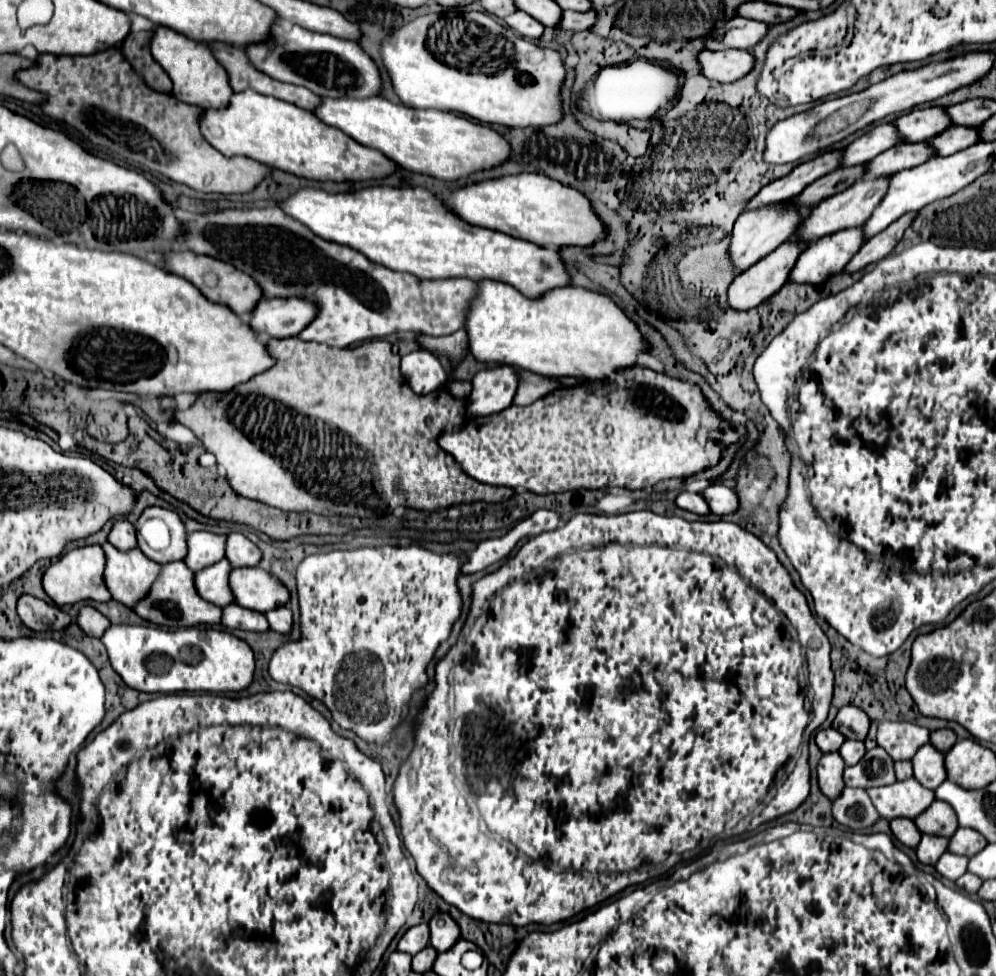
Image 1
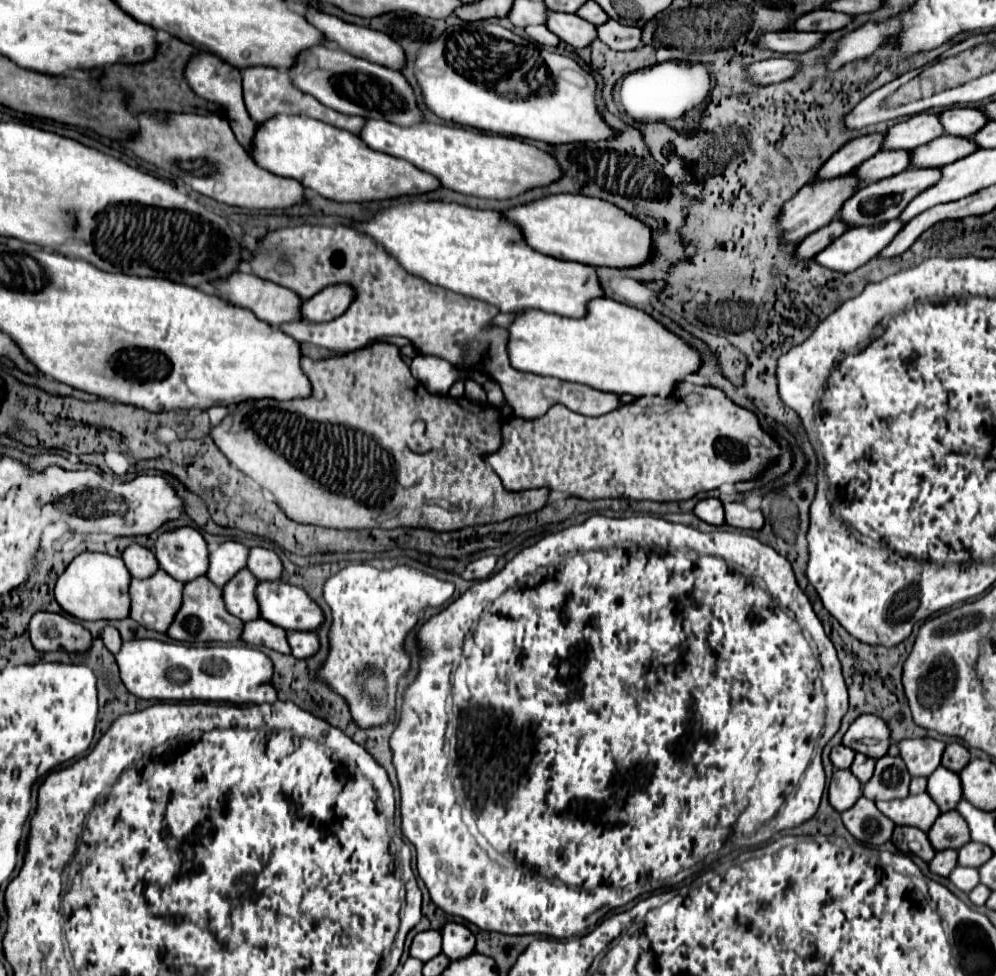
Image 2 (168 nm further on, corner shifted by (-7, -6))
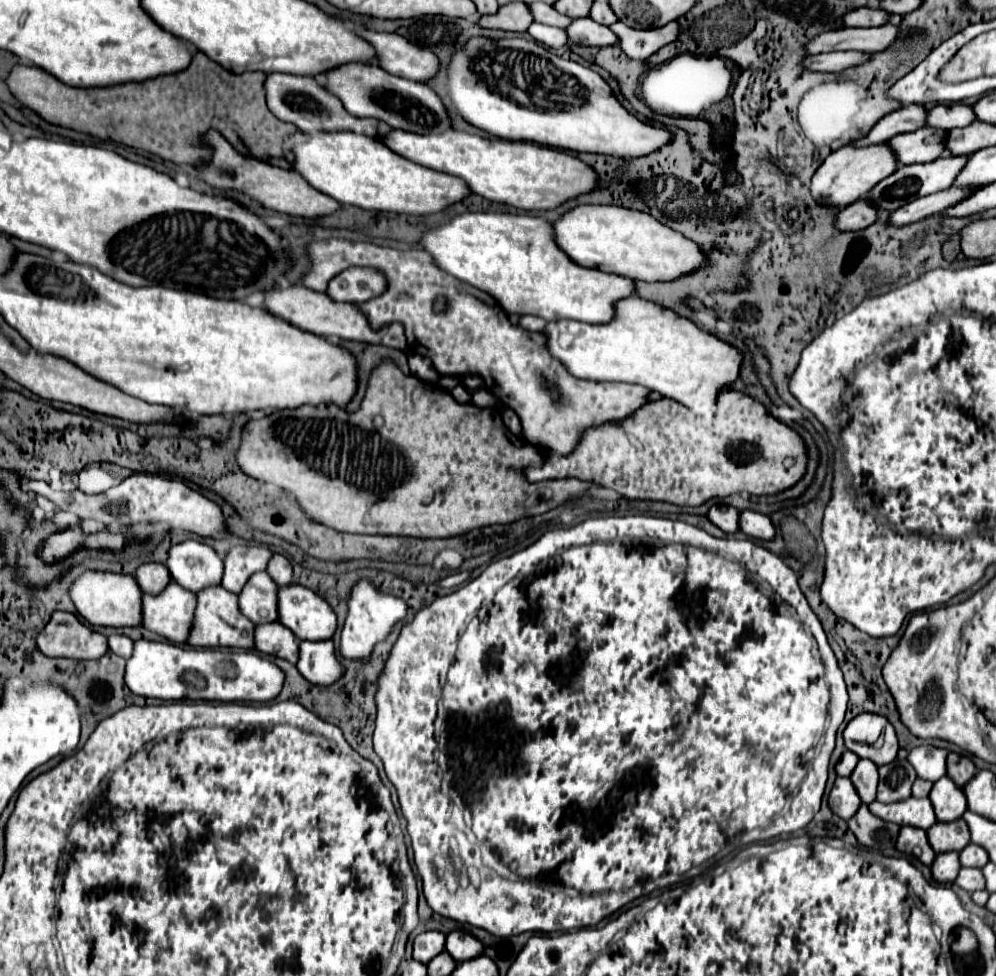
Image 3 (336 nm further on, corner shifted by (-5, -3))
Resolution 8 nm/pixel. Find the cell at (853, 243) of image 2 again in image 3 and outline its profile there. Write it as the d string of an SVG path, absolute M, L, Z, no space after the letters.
M943 189L943 191L937 191L933 195L911 201L909 205L903 205L901 209L893 211L889 223L897 225L897 227L903 227L903 225L915 223L919 219L925 219L929 215L943 213L951 205L961 203L965 197L971 197L971 193L975 193L975 191L977 189Z

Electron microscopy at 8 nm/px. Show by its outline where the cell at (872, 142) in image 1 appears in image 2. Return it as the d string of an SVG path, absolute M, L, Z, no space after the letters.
M917 114L911 116L905 122L895 124L885 132L885 140L881 144L881 150L913 150L917 146L927 144L933 138L939 138L943 134L943 128L937 120L937 114Z

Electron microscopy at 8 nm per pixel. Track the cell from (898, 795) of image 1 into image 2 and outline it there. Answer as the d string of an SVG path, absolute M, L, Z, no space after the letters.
M927 792L921 794L909 794L903 800L889 800L889 802L877 802L877 808L891 818L895 824L907 824L907 826L915 826L921 828L923 832L927 832L931 828L931 824L937 820L937 816L941 814L939 806L931 800L931 796Z

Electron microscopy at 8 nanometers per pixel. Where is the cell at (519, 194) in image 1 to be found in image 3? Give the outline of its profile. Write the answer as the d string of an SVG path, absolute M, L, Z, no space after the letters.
M579 205L555 221L553 229L557 245L581 267L617 273L633 281L673 281L707 265L707 257L697 243L643 211L613 205Z

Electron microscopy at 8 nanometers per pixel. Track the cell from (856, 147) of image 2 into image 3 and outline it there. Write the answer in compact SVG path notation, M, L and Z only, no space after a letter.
M905 105L889 115L885 115L867 137L855 141L855 147L867 147L867 145L875 145L875 143L885 143L889 141L889 137L895 137L899 133L907 133L907 131L917 131L919 127L925 125L925 113L927 109L923 105Z

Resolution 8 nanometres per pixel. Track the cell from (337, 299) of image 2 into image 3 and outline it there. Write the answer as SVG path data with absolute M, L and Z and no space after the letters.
M353 267L333 277L333 281L329 281L327 293L335 301L347 301L347 303L369 301L385 293L385 277L381 277L377 269Z

